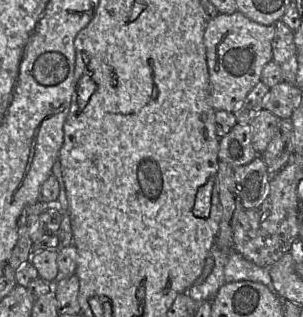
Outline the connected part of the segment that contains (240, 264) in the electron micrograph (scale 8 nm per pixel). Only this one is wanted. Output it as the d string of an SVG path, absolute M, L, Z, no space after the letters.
M234 250L228 252L224 277L226 283L238 281L258 282L267 286L271 292L277 294L271 281L269 269L257 266Z

